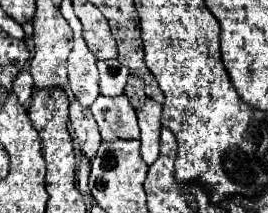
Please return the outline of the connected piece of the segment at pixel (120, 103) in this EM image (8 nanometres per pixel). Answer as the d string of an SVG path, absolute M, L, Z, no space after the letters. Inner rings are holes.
M99 95L91 105L91 113L99 125L103 141L109 139L139 139L137 115L127 101L127 95L103 97Z

